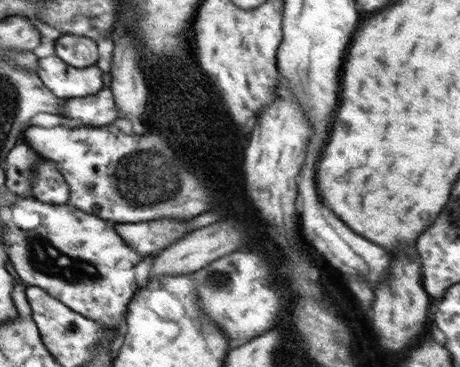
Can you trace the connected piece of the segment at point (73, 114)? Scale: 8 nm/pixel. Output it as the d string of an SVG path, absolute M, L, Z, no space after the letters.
M104 87L95 95L64 100L60 116L75 121L78 126L89 127L113 124L118 118L110 87Z

